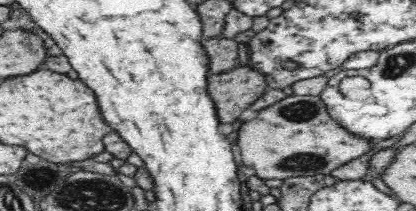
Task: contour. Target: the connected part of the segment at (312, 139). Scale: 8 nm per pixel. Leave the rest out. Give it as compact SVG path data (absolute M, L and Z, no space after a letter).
M289 95L273 105L257 111L256 117L241 123L235 146L240 147L240 154L245 167L255 171L262 180L281 179L285 181L294 177L309 177L319 173L330 174L334 169L361 157L371 151L371 141L357 139L355 135L339 126L329 114L319 96Z

